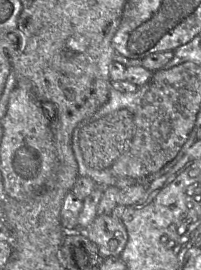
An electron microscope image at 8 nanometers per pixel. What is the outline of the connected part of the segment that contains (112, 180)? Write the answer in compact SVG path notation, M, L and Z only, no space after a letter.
M78 126L73 132L72 136L72 148L74 151L74 155L76 158L76 161L78 163L78 174L79 176L85 176L89 177L94 180L97 187L108 187L108 186L114 186L118 187L120 189L123 189L125 187L139 184L139 185L148 185L151 182L153 182L155 179L159 178L163 174L165 174L167 171L169 171L185 154L185 152L180 152L177 154L177 156L170 162L168 162L164 167L162 167L160 170L151 173L147 176L141 177L141 178L130 178L126 176L120 176L110 173L109 168L103 168L103 169L95 169L88 167L82 156L82 152L80 149L79 141L78 141Z

